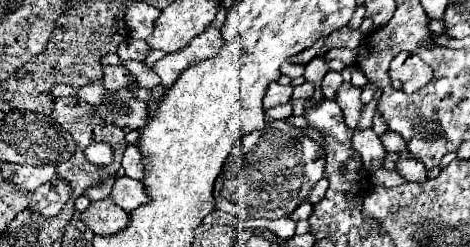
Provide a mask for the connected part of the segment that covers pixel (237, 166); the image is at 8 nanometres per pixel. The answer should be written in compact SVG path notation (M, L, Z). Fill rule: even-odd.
M268 121L264 129L246 135L228 155L214 185L216 209L240 219L280 219L306 199L322 175L322 147L284 121Z

